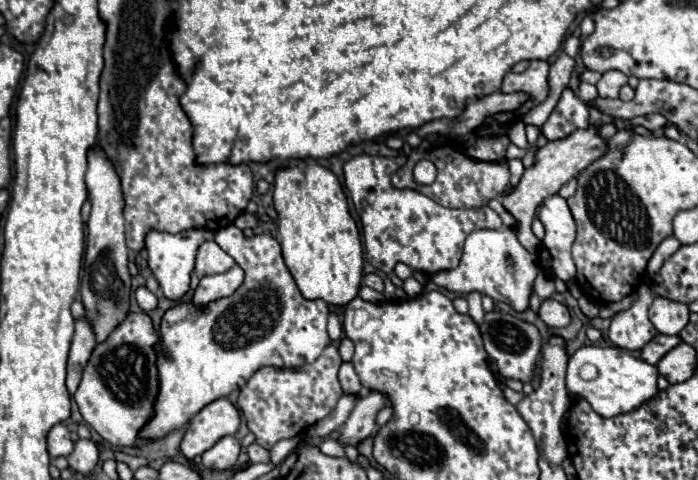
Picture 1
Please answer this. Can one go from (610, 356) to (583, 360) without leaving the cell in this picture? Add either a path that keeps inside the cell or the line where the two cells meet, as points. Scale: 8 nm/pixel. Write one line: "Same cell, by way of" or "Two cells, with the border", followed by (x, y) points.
Same cell, by way of (598, 359)

